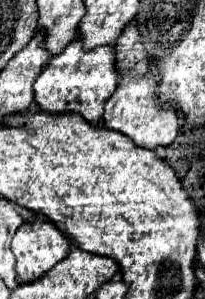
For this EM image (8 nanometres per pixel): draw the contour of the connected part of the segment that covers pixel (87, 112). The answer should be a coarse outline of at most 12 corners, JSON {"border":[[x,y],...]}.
{"border":[[80,35],[34,83],[48,113],[98,125],[118,85],[116,49]]}

